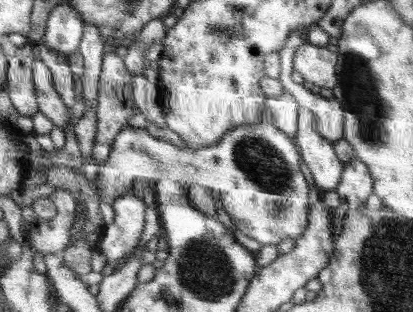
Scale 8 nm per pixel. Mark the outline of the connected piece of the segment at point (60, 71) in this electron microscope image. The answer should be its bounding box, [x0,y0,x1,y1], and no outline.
[37,40,76,109]

